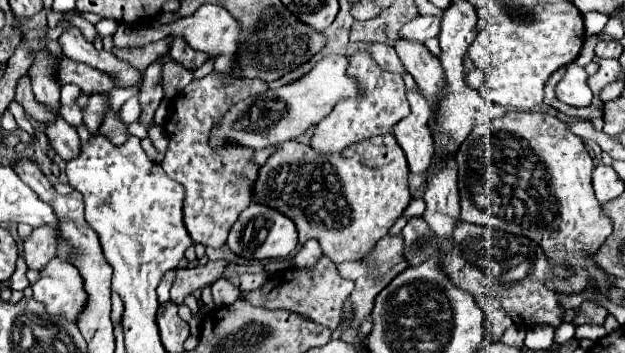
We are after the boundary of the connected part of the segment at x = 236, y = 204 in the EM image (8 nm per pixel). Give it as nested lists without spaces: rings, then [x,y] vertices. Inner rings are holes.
[[[207,75],[199,81],[191,81],[173,101],[171,111],[165,119],[165,133],[169,135],[169,147],[165,153],[163,169],[165,173],[179,181],[185,187],[183,201],[183,223],[193,243],[223,247],[229,235],[229,229],[237,221],[243,209],[251,205],[249,201],[249,185],[253,185],[253,177],[257,177],[259,165],[251,161],[253,149],[221,149],[221,153],[213,153],[209,149],[209,133],[217,121],[229,111],[237,101],[267,91],[267,83],[257,79],[235,81],[235,85],[221,85],[221,77]]]

